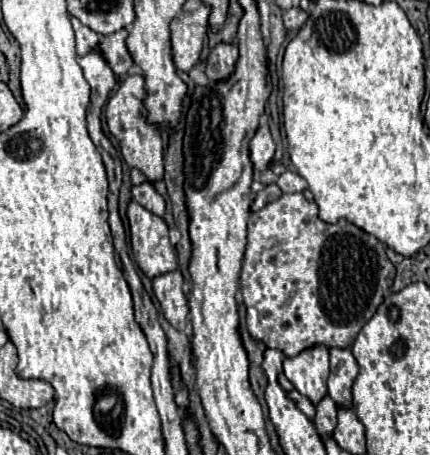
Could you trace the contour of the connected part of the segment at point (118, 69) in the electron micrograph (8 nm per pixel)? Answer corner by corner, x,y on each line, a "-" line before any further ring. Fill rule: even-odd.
122,28
110,36
104,36
98,44
98,52
104,56
104,60
108,62
108,66
116,76
124,76
132,66
132,56
126,48
126,38
128,30

